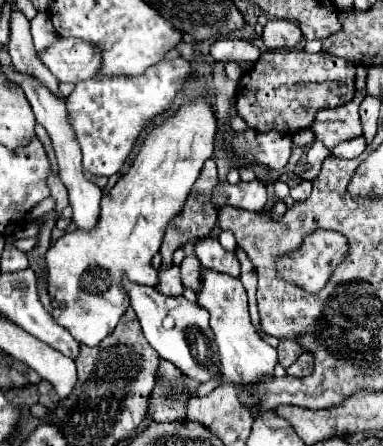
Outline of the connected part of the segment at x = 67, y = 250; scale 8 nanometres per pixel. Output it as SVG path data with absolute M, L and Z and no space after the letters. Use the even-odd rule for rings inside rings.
M199 96L191 102L179 106L179 110L163 120L163 124L153 126L145 136L131 168L127 174L119 178L119 182L111 188L111 192L101 202L101 218L91 232L75 230L63 234L59 240L51 244L45 254L47 272L49 272L49 296L53 304L53 318L67 328L77 342L87 346L97 346L105 336L113 332L119 318L129 306L129 296L121 286L121 276L125 274L129 280L155 286L157 270L151 268L151 258L159 252L161 238L165 234L167 222L181 212L181 206L199 176L199 170L207 158L213 158L213 134L217 130L217 120L211 108L209 98Z

